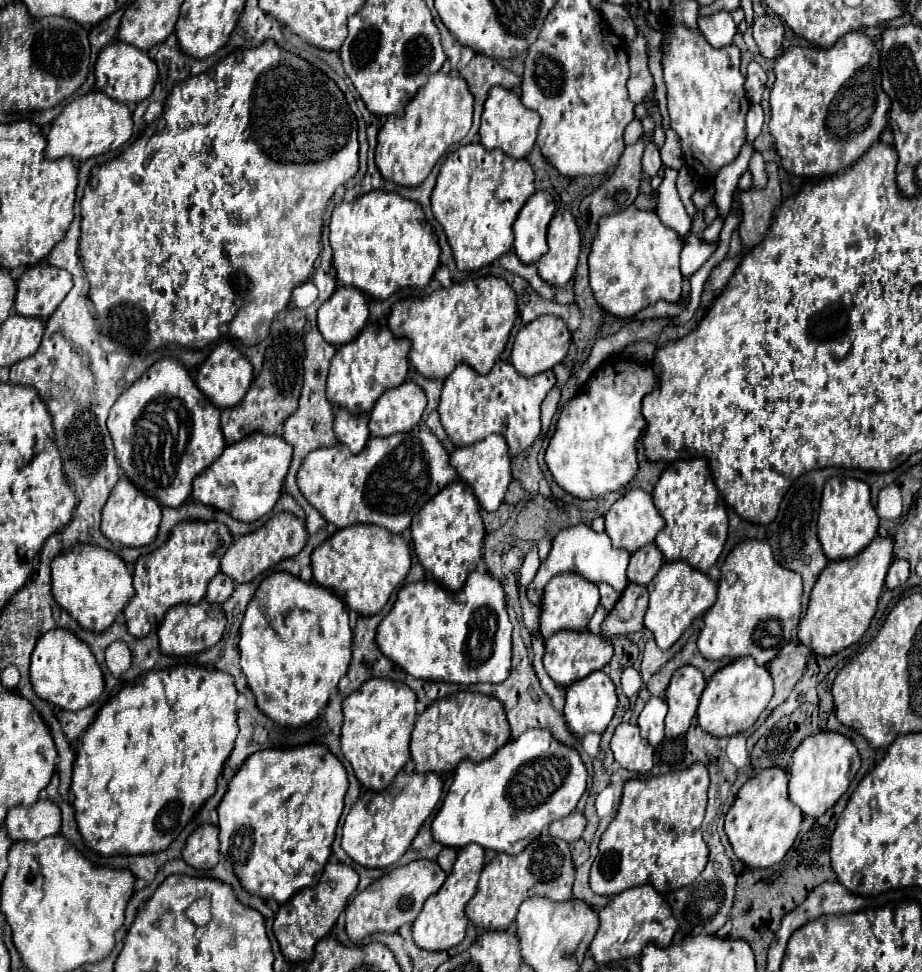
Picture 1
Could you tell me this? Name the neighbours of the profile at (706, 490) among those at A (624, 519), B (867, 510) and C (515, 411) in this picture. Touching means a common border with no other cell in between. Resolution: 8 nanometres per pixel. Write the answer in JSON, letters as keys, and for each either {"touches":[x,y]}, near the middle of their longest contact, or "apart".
{"A":{"touches":[660,515]},"B":"apart","C":"apart"}

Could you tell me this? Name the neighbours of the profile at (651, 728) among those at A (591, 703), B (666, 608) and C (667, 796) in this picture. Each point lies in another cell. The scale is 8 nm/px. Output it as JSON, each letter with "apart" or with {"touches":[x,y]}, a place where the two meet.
{"A":"apart","B":"apart","C":"apart"}

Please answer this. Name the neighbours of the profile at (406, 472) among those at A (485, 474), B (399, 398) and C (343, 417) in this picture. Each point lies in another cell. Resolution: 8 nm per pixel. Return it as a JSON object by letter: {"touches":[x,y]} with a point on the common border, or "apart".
{"A":{"touches":[452,466]},"B":{"touches":[394,433]},"C":{"touches":[350,450]}}

